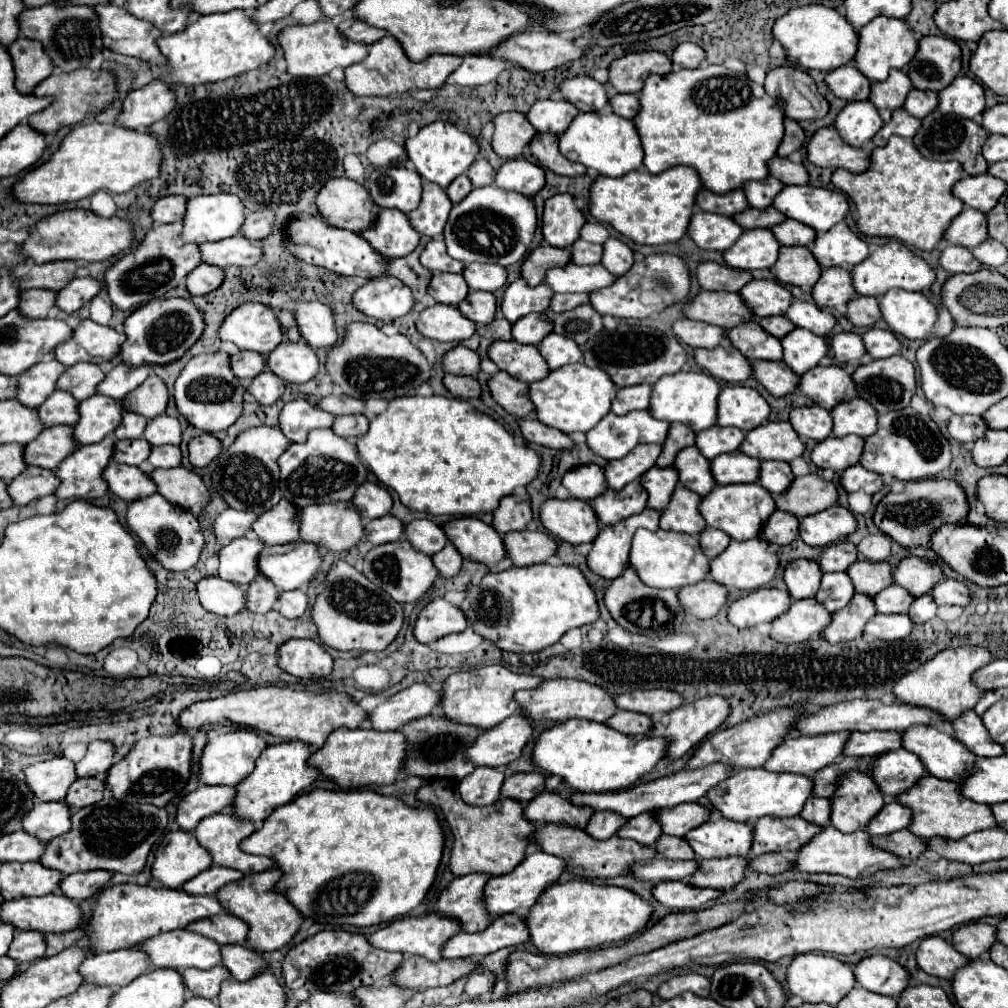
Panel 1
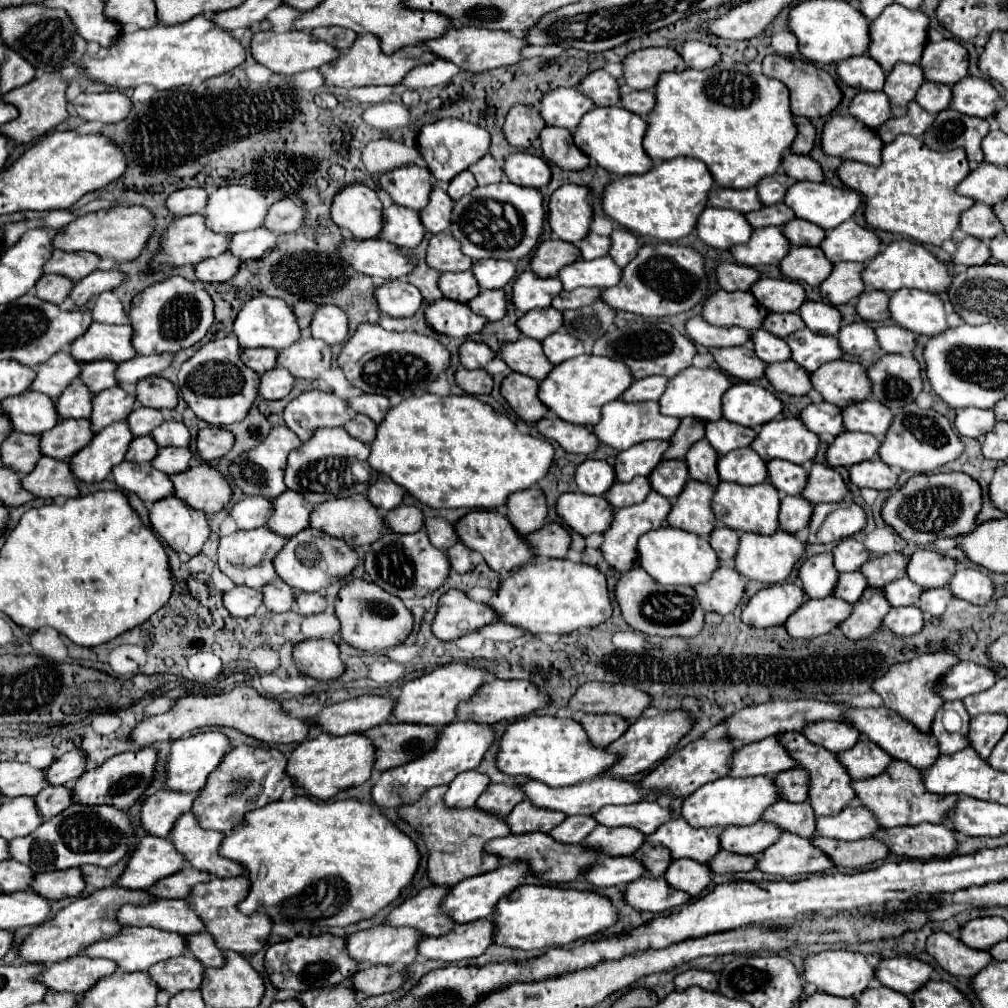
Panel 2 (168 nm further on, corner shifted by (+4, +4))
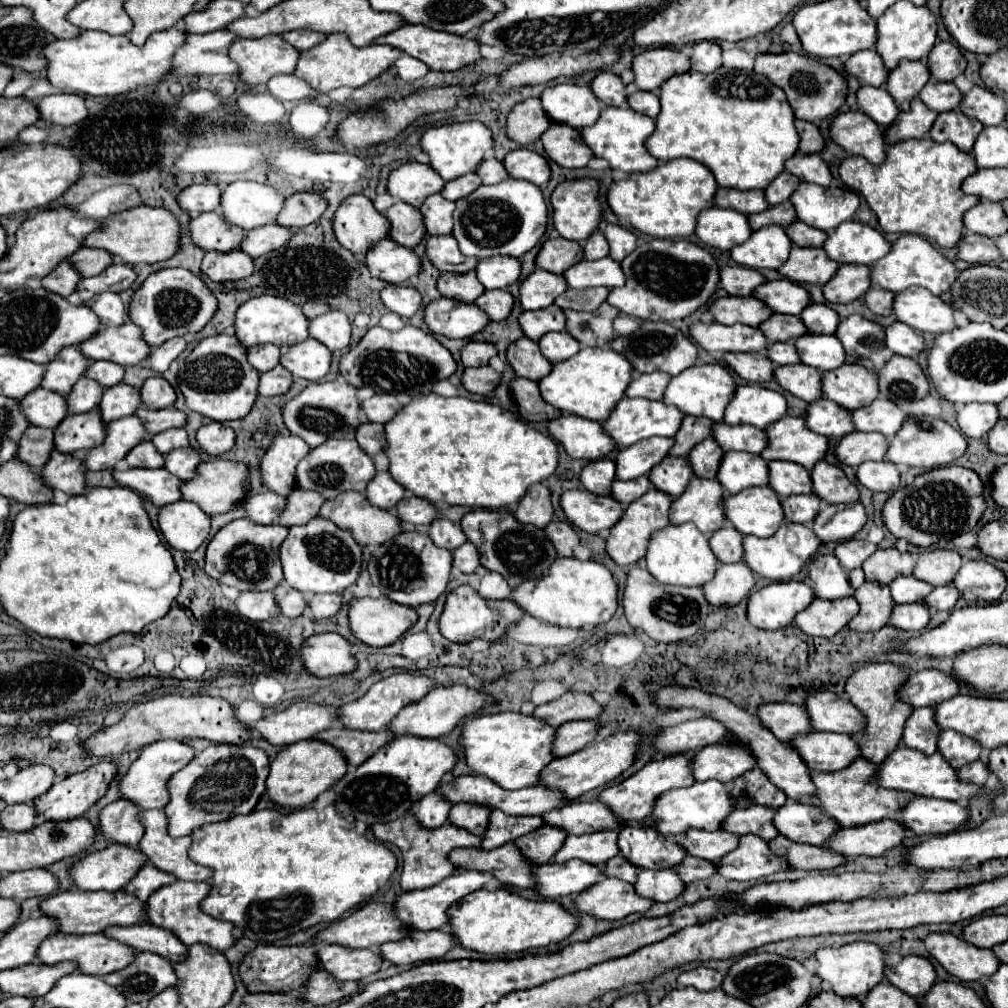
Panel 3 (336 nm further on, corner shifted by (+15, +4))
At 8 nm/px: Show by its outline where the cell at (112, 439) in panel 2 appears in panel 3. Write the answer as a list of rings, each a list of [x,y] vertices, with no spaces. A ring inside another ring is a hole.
[[[125,416],[109,422],[105,428],[103,444],[85,450],[83,468],[85,470],[107,470],[113,468],[115,462],[125,458],[125,454],[137,446],[137,442],[145,440],[147,432],[137,416]]]

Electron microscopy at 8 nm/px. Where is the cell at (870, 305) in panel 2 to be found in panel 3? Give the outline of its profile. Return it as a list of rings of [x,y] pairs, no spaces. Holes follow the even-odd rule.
[[[869,288],[867,294],[863,296],[865,306],[877,314],[877,316],[889,316],[891,314],[891,302],[893,302],[893,292],[881,290],[881,288]]]

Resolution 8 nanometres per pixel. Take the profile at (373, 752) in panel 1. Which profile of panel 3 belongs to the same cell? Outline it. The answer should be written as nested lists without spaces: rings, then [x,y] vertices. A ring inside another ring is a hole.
[[[301,740],[285,746],[271,760],[267,778],[267,796],[285,808],[305,808],[311,806],[321,792],[337,784],[345,776],[345,772],[347,772],[347,762],[341,750],[321,740]]]

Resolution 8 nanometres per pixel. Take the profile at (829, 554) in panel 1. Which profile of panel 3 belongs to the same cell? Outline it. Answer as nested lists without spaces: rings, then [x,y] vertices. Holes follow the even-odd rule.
[[[845,540],[841,544],[837,544],[835,548],[835,558],[839,560],[839,564],[843,566],[843,570],[855,570],[861,568],[861,564],[877,550],[875,544],[867,542],[867,540]]]

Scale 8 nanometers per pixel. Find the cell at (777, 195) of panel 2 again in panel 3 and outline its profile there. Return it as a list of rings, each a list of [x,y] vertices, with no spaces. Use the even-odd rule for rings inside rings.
[[[781,172],[781,174],[765,188],[765,200],[767,200],[771,206],[775,206],[775,204],[779,204],[779,202],[785,202],[785,200],[793,194],[793,190],[797,188],[799,182],[801,182],[801,180],[797,180],[797,176],[787,174],[787,172]]]

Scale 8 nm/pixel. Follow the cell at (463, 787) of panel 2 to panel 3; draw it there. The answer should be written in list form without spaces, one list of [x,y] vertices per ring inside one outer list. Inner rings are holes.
[[[433,792],[433,794],[427,794],[425,798],[419,800],[419,804],[415,806],[415,814],[417,814],[417,820],[421,820],[423,826],[437,828],[437,826],[447,822],[451,806],[453,804],[447,798],[441,798],[441,794]]]

